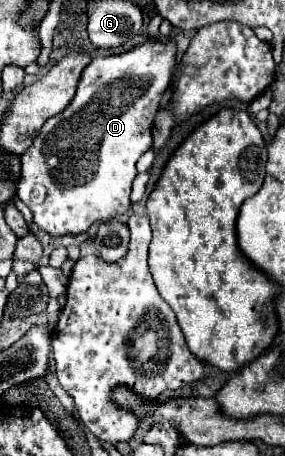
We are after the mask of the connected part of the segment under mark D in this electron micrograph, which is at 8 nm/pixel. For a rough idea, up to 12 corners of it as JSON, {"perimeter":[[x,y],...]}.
{"perimeter":[[173,41],[95,57],[21,155],[51,237],[121,217]]}

